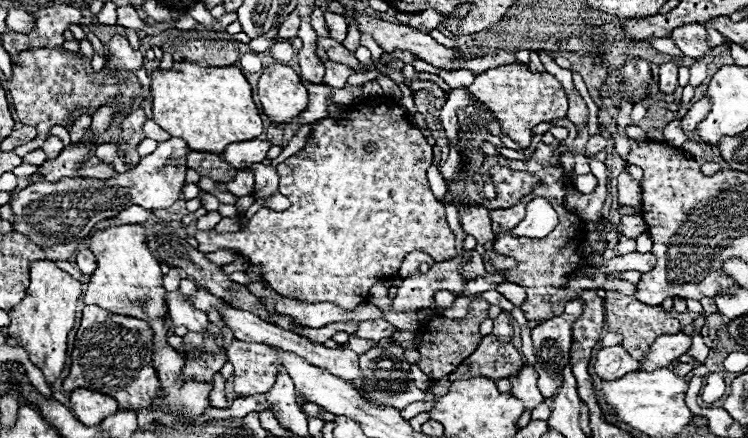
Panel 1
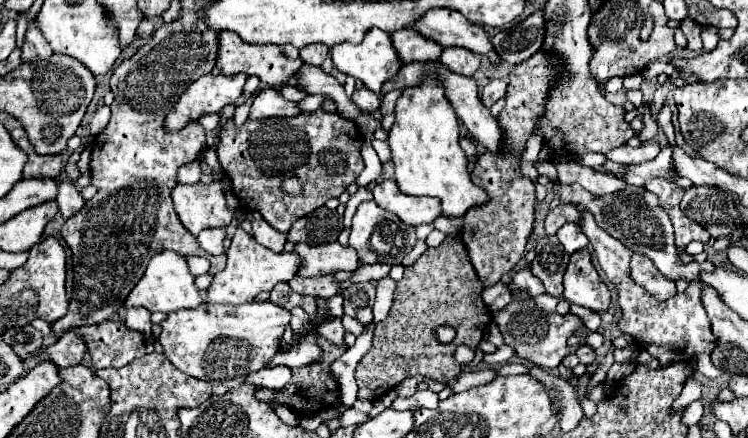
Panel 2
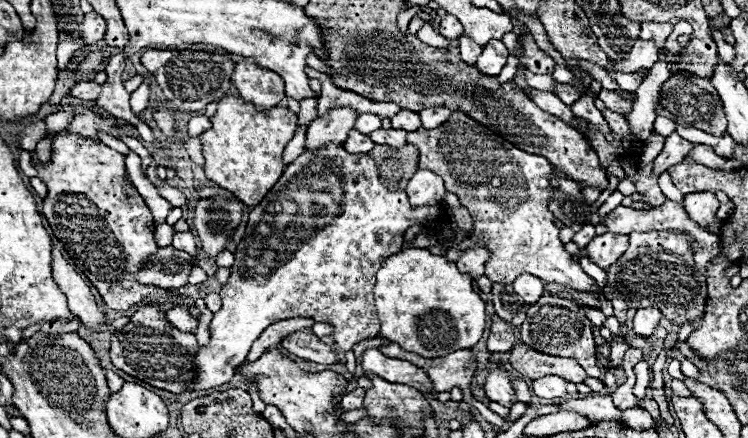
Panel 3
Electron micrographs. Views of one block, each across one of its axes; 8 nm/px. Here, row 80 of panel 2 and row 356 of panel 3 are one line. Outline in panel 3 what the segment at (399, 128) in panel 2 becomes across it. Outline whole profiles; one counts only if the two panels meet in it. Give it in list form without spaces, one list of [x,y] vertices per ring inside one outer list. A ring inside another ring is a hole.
[[[424,248],[400,250],[382,264],[376,272],[374,298],[382,326],[380,336],[424,358],[472,348],[486,326],[484,302],[472,290],[472,278],[460,274],[454,262],[446,262],[444,256],[434,256]]]

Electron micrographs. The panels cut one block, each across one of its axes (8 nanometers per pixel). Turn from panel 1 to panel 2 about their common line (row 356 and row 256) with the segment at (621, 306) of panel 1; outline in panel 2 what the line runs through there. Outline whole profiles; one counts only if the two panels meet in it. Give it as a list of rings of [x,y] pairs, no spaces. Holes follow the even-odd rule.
[[[634,254],[632,256],[632,278],[636,284],[640,284],[642,288],[646,288],[654,298],[658,300],[668,300],[674,294],[678,294],[676,284],[668,278],[664,278],[656,266],[652,266],[652,262],[644,256],[644,254]]]

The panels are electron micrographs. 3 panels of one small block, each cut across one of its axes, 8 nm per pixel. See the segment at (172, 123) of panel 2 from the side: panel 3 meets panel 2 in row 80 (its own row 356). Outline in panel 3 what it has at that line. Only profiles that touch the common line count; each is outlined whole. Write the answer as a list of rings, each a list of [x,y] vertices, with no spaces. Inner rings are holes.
[[[334,144],[318,152],[302,152],[294,164],[284,170],[282,178],[264,200],[250,210],[244,236],[234,252],[232,274],[220,290],[222,310],[214,312],[214,318],[208,324],[210,342],[198,346],[198,352],[194,354],[196,372],[188,384],[188,392],[208,390],[230,382],[236,368],[248,356],[252,342],[278,320],[306,316],[316,322],[328,322],[334,326],[332,336],[342,350],[350,350],[360,340],[374,338],[380,332],[374,306],[374,274],[378,272],[378,266],[382,266],[390,254],[402,250],[398,246],[404,242],[404,232],[410,226],[424,224],[438,214],[440,208],[436,206],[410,208],[404,190],[382,186],[378,168],[368,154],[350,154]],[[314,164],[320,164],[328,174],[334,174],[340,180],[346,204],[342,206],[344,212],[336,218],[344,220],[322,226],[304,220],[298,226],[298,234],[296,222],[288,222],[284,228],[280,222],[274,226],[274,216],[270,214],[280,206],[280,188],[286,188],[294,176],[310,170]]]

